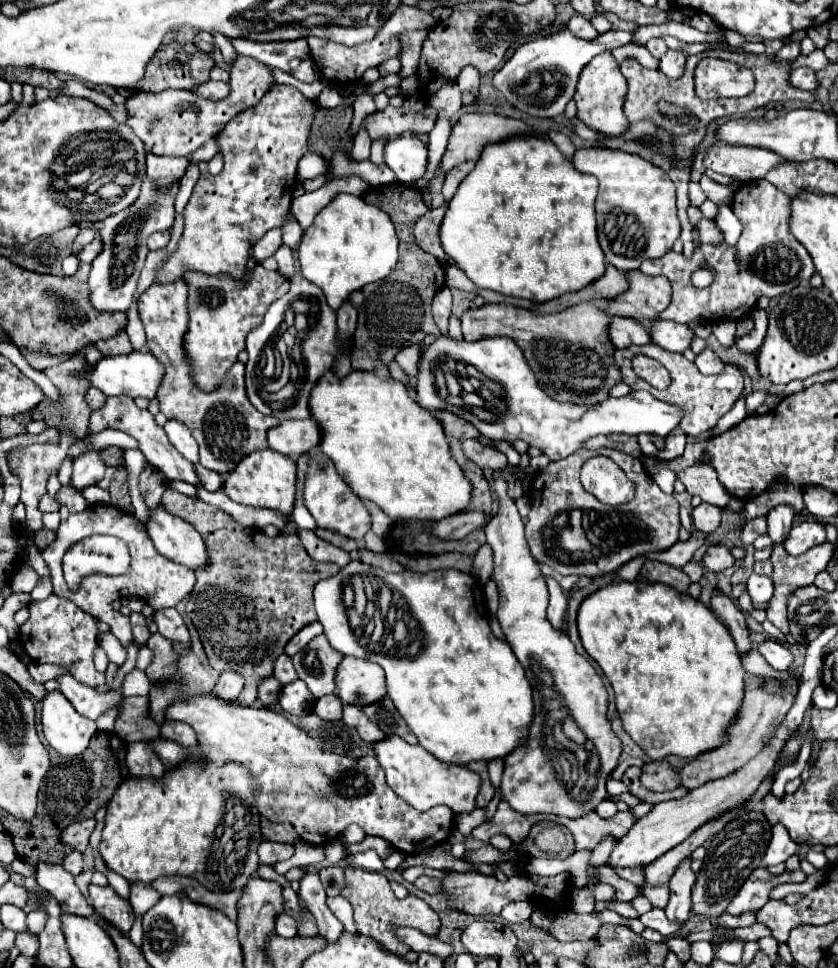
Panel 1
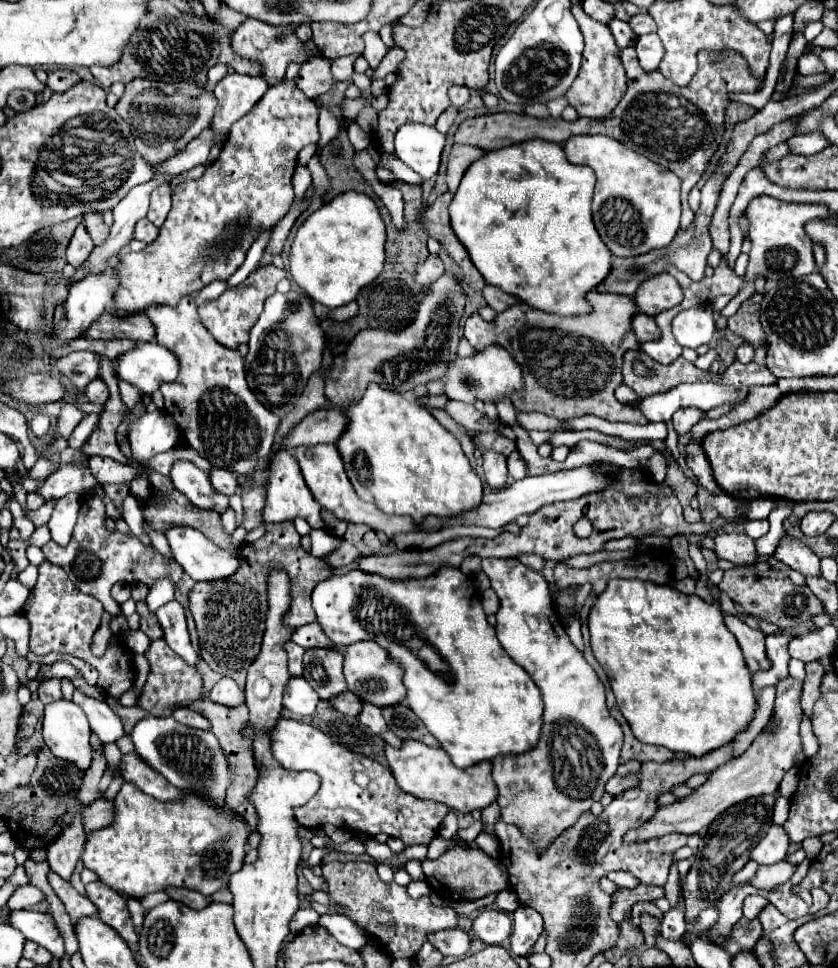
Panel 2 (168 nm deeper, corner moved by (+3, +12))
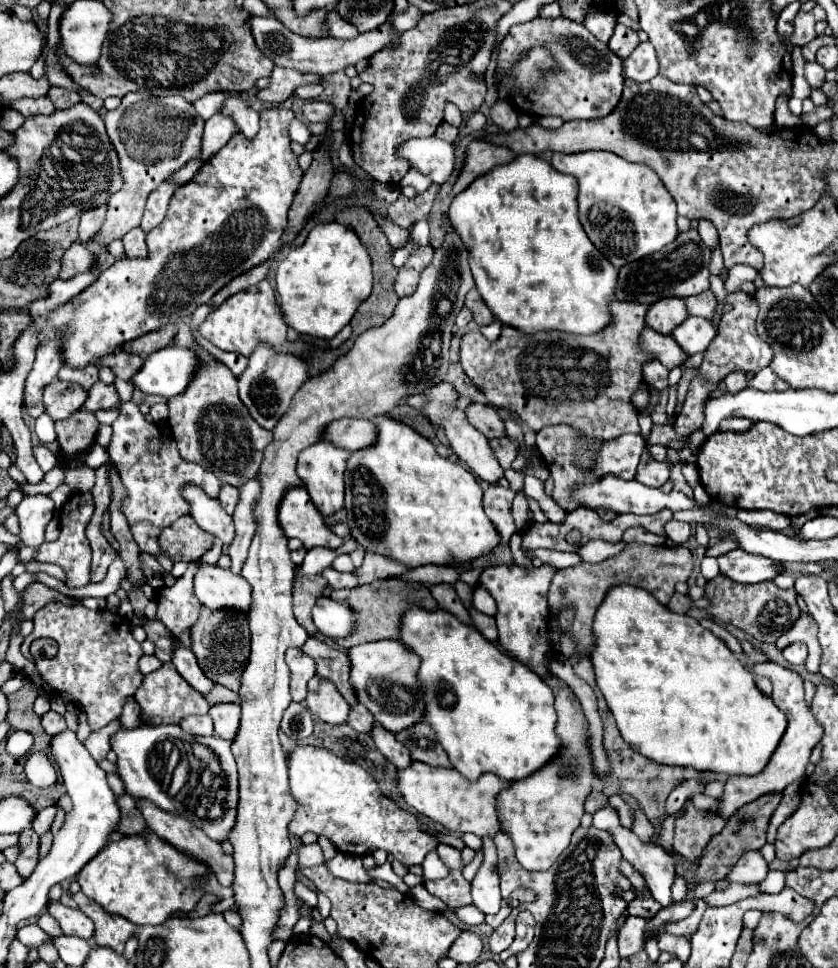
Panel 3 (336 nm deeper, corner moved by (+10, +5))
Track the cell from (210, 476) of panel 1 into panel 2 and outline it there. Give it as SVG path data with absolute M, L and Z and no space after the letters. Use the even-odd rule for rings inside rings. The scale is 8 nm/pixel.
M213 468L213 472L209 474L211 476L211 482L213 482L213 488L225 496L233 496L237 494L239 490L239 482L237 482L237 476L229 470L221 470L221 468Z

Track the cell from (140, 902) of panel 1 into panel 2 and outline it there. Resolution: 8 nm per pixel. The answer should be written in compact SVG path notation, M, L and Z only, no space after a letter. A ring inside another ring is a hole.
M169 888L167 892L173 900L177 902L183 902L185 906L193 908L193 910L203 910L207 906L207 898L197 894L197 892L185 892L185 890L177 890L177 888Z

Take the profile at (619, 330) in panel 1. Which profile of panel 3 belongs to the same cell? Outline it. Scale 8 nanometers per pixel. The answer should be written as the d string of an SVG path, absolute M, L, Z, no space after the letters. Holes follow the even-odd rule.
M650 327L642 329L642 349L648 351L650 355L654 355L658 361L662 361L662 365L666 365L668 369L682 365L688 359L670 335L656 333Z

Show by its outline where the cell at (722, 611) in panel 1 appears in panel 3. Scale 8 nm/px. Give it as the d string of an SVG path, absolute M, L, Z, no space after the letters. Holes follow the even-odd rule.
M746 663L746 665L756 677L768 677L772 681L772 685L774 685L772 701L776 703L776 707L780 711L786 713L788 727L786 727L786 733L780 739L770 763L758 775L728 777L728 781L724 785L724 793L720 797L720 803L718 803L718 809L710 809L712 815L718 815L722 819L728 819L736 809L740 809L742 805L746 805L746 803L750 803L750 801L754 801L766 793L782 793L786 785L802 781L806 777L806 763L808 763L808 757L812 753L812 747L822 739L822 727L818 725L818 721L814 719L814 715L810 713L810 709L804 703L802 677L796 671L784 669L780 665L770 665L770 663Z

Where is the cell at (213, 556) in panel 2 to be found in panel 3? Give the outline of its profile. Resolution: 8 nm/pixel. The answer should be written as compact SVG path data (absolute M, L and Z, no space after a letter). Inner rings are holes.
M198 563L194 591L200 603L210 609L236 609L242 613L250 609L250 583L218 563Z

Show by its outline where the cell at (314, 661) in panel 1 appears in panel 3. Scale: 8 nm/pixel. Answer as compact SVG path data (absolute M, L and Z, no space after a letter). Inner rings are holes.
M316 675L308 683L308 697L304 703L318 719L330 725L344 723L350 711L350 705L346 703L346 699L342 699L338 687L334 687L334 683L326 679L318 679Z

